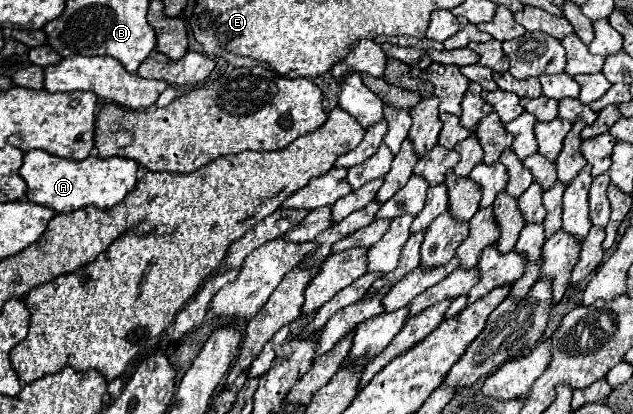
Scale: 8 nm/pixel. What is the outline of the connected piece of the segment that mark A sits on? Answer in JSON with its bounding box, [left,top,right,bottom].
[18,150,138,214]

